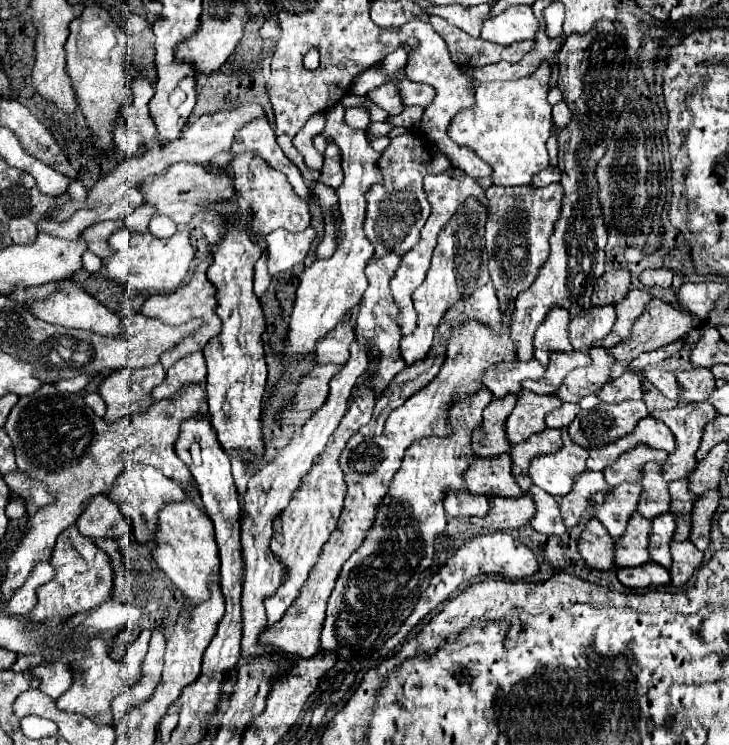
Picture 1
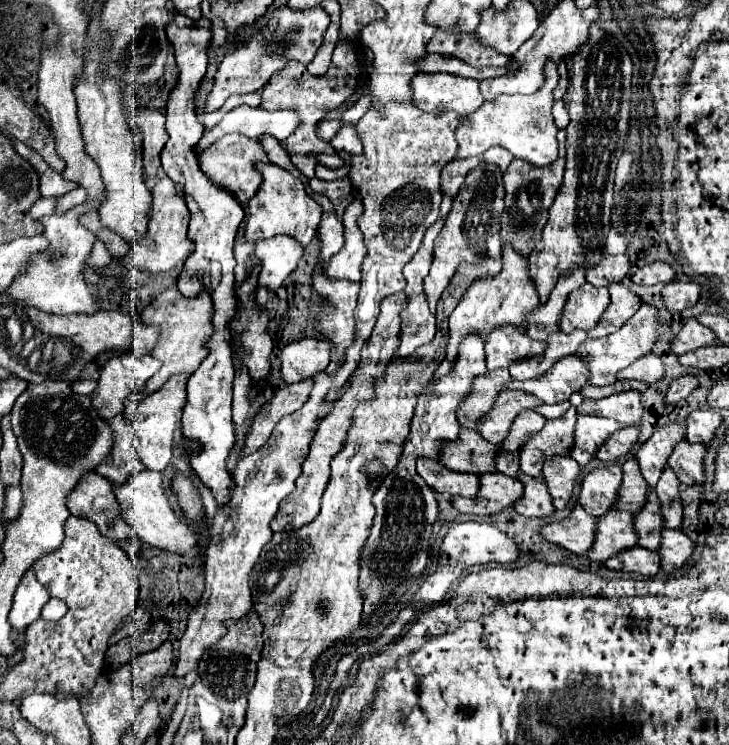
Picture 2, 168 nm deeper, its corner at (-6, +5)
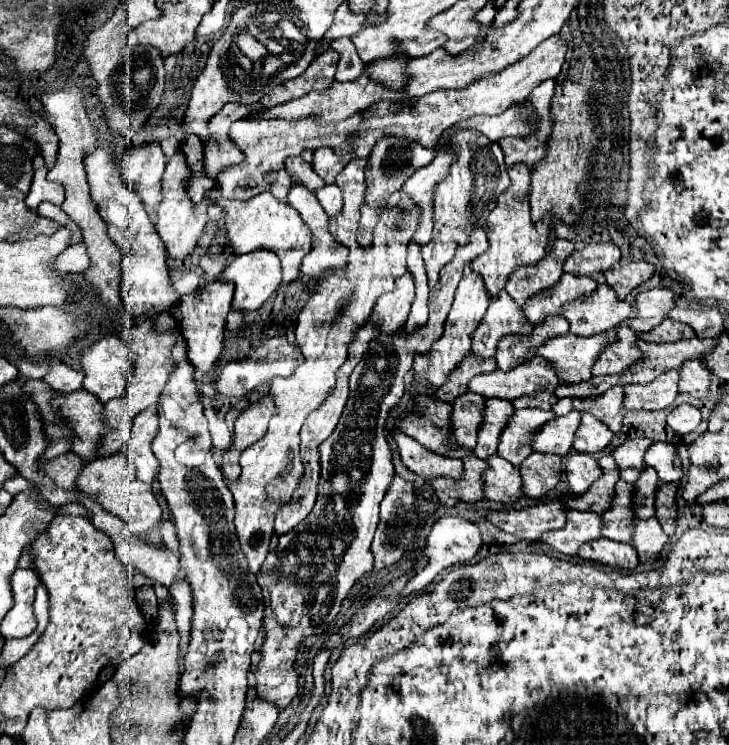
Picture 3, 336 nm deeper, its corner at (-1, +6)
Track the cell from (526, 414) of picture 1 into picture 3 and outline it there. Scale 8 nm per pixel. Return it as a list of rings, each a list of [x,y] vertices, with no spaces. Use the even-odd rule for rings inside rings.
[[[468,392],[458,396],[452,406],[452,434],[454,442],[460,446],[474,448],[478,442],[478,428],[482,426],[482,416],[486,408],[486,396]]]

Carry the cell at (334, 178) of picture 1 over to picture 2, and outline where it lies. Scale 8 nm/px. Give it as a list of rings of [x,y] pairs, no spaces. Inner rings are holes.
[[[339,119],[339,121],[325,121],[325,123],[319,127],[317,135],[323,137],[325,141],[331,141],[331,139],[337,135],[337,131],[339,131],[339,123],[341,123],[341,119]]]

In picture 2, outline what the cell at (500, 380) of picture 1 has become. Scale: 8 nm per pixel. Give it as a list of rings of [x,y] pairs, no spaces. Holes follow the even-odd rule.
[[[499,325],[485,341],[487,369],[507,367],[511,361],[527,357],[527,353],[539,353],[539,349],[543,349],[543,341],[527,337],[515,325]]]

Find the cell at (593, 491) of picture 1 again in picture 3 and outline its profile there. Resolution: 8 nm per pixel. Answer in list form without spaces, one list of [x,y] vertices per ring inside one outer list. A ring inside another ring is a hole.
[[[532,452],[518,466],[518,470],[522,474],[522,490],[526,492],[526,496],[536,498],[536,500],[542,500],[560,482],[562,458],[556,456],[556,454]]]

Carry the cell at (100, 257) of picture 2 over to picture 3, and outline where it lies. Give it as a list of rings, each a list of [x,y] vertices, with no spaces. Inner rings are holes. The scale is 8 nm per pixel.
[[[84,242],[68,246],[54,262],[54,268],[60,272],[84,272],[90,266],[90,258],[86,254]]]

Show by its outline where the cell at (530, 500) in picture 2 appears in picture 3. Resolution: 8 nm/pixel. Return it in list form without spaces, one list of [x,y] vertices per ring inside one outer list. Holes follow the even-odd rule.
[[[500,456],[488,458],[488,470],[484,474],[484,492],[490,502],[498,502],[502,506],[516,504],[522,492],[522,476],[516,466],[508,464]]]

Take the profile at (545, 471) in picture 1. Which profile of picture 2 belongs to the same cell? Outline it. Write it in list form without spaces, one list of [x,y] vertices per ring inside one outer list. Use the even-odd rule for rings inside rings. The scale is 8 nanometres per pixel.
[[[571,407],[563,417],[557,419],[545,419],[545,425],[541,431],[531,433],[527,437],[527,441],[521,445],[519,449],[519,469],[523,473],[527,473],[529,477],[543,477],[541,475],[541,467],[543,461],[551,455],[569,455],[567,449],[571,449],[571,441],[573,441],[573,431],[575,431],[575,407]]]

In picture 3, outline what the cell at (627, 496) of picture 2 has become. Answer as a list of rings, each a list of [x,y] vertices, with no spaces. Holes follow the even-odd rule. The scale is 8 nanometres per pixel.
[[[610,454],[602,456],[598,460],[598,464],[602,466],[602,476],[598,482],[594,482],[594,486],[580,498],[574,498],[570,494],[564,496],[568,508],[572,510],[590,510],[596,514],[606,512],[606,508],[610,508],[610,502],[614,500],[614,484],[616,480],[620,480],[620,472],[618,466],[614,464],[614,458]]]

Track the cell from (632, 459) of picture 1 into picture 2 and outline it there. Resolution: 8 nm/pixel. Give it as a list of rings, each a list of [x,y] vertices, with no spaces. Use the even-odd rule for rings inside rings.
[[[623,427],[623,429],[617,429],[609,439],[605,439],[599,447],[597,447],[597,453],[595,457],[601,459],[601,461],[617,461],[621,459],[623,455],[627,455],[631,451],[631,445],[637,441],[637,427]]]

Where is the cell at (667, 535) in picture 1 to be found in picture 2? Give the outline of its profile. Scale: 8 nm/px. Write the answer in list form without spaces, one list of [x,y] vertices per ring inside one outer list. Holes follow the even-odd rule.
[[[655,489],[647,491],[643,509],[635,515],[633,527],[637,533],[637,541],[641,547],[649,551],[657,551],[659,547],[659,529],[663,529],[663,517],[659,513],[659,499],[655,497]]]

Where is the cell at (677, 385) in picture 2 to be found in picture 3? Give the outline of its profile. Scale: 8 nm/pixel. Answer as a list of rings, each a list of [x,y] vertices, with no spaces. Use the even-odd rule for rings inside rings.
[[[678,370],[660,374],[650,384],[624,386],[626,410],[664,410],[678,396]]]

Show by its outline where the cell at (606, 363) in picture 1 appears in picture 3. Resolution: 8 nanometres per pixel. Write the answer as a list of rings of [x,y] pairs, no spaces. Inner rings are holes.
[[[534,356],[530,362],[524,362],[516,366],[510,372],[488,372],[474,376],[470,380],[470,392],[482,394],[486,398],[506,398],[506,400],[516,400],[526,394],[534,394],[540,390],[554,392],[562,384],[558,372],[542,360],[542,356]]]

